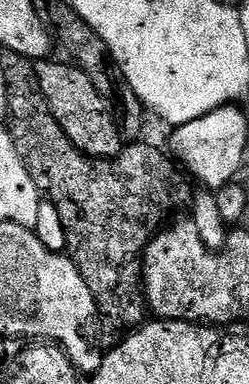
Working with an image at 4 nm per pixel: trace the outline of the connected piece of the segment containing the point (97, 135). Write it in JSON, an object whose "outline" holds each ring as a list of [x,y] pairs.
{"outline":[[[41,60],[36,63],[39,88],[43,88],[43,96],[51,108],[51,116],[63,128],[65,135],[75,144],[75,148],[83,151],[88,158],[108,160],[116,158],[123,149],[123,139],[113,110],[99,96],[95,84],[87,80],[87,76],[78,66],[54,60]]]}

